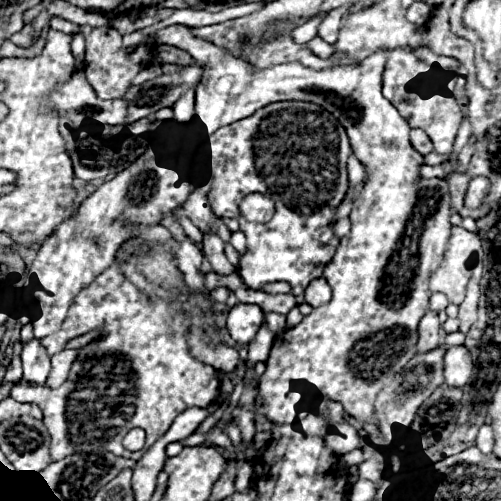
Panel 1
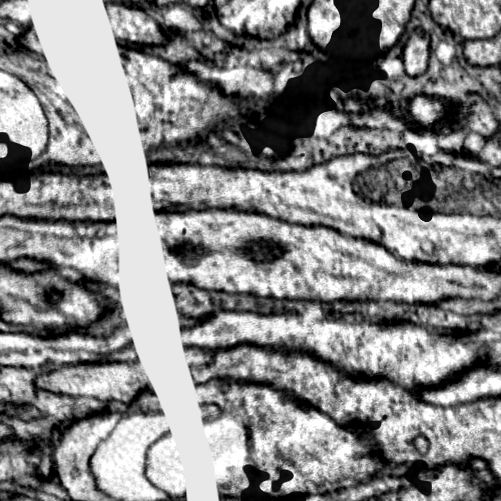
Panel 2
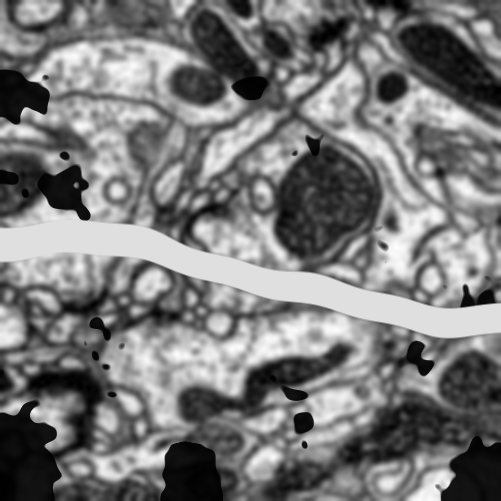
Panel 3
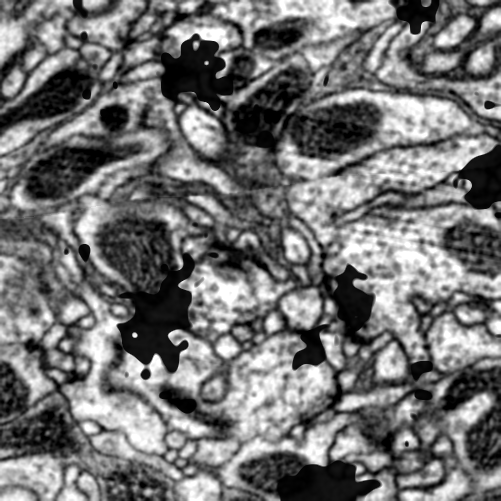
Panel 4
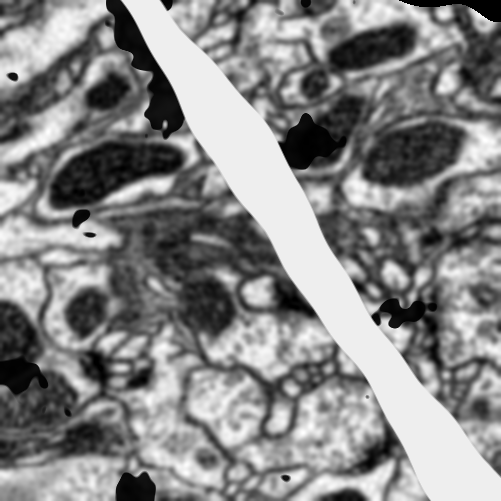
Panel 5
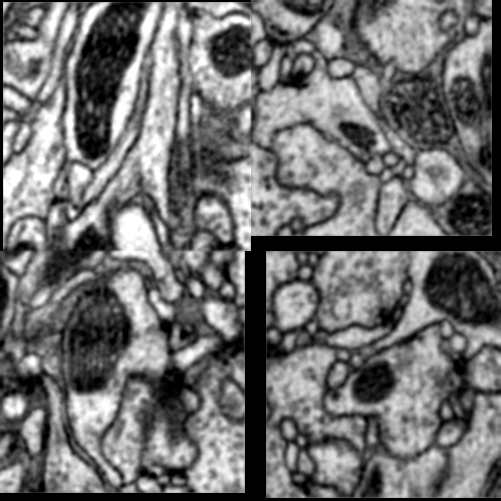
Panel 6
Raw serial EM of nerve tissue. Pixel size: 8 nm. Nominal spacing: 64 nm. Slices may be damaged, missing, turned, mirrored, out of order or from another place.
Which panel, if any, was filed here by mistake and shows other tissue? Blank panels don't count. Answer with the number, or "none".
2

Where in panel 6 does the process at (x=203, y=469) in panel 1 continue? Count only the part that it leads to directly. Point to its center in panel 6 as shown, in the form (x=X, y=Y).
(x=338, y=464)

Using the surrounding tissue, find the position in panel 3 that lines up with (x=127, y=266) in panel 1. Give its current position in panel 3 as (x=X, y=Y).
(x=134, y=120)

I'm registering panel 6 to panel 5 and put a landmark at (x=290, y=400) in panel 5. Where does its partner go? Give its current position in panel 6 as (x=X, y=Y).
(x=308, y=219)

